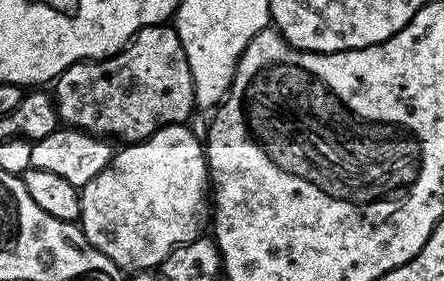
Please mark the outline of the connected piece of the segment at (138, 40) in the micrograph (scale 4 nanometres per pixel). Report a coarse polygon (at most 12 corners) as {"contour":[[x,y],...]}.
{"contour":[[169,23],[53,81],[65,127],[138,144],[196,112]]}

